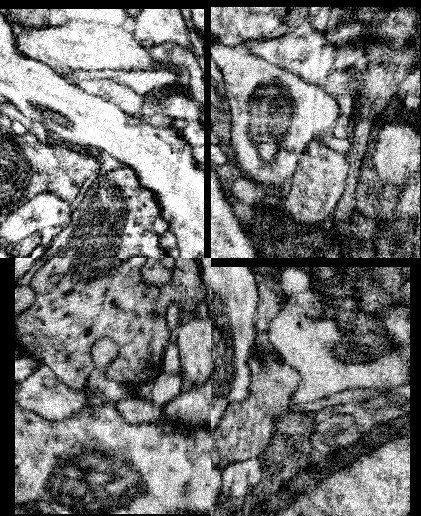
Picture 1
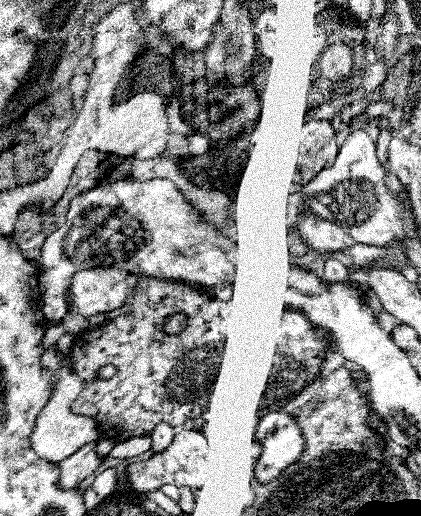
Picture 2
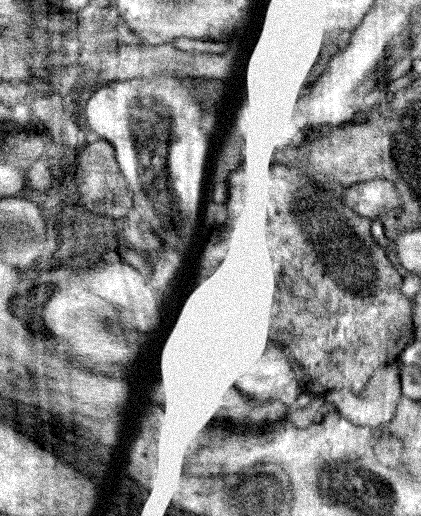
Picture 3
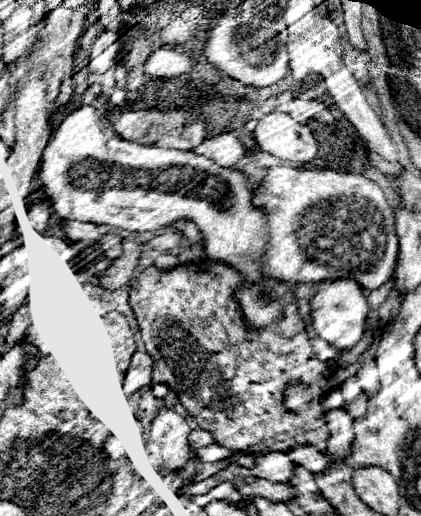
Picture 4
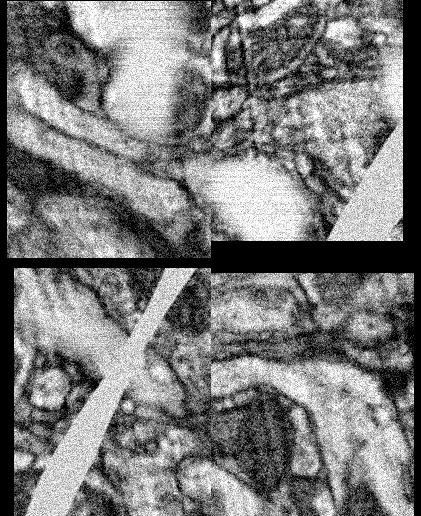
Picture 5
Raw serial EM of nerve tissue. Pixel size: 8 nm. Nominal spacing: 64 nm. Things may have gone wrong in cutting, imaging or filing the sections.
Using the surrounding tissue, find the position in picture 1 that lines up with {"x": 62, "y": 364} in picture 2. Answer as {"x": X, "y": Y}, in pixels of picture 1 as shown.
{"x": 124, "y": 399}

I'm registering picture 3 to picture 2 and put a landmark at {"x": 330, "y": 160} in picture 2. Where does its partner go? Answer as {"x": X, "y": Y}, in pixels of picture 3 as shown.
{"x": 109, "y": 148}

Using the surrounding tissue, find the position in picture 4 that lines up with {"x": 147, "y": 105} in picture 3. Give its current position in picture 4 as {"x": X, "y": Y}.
{"x": 66, "y": 167}

